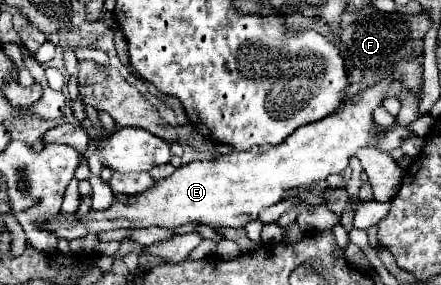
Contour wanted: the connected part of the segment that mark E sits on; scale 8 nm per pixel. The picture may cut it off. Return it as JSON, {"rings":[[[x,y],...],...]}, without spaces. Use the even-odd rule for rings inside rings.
{"rings":[[[385,78],[385,80],[377,82],[375,86],[363,90],[361,98],[357,102],[345,104],[335,114],[331,114],[331,116],[327,116],[327,118],[323,118],[319,122],[313,122],[313,124],[297,128],[285,142],[281,142],[279,146],[269,148],[267,152],[257,152],[257,150],[237,152],[235,150],[235,152],[231,152],[227,156],[213,156],[213,160],[193,160],[193,162],[177,168],[169,178],[155,182],[149,190],[137,192],[137,194],[129,196],[125,202],[115,198],[115,202],[107,210],[101,210],[101,212],[91,210],[85,216],[77,216],[77,214],[63,216],[63,214],[57,214],[53,218],[41,220],[41,230],[53,232],[57,238],[75,240],[75,238],[83,238],[87,234],[99,234],[99,232],[105,232],[105,230],[149,228],[149,226],[177,228],[177,226],[183,226],[183,224],[189,224],[189,222],[203,224],[203,226],[209,226],[213,230],[217,230],[221,226],[225,226],[225,228],[245,226],[247,222],[257,218],[259,210],[269,208],[269,206],[281,202],[281,196],[283,196],[285,190],[295,190],[295,188],[301,188],[301,186],[325,180],[329,174],[339,174],[339,172],[343,172],[349,166],[349,158],[357,152],[357,148],[373,146],[377,142],[377,136],[371,132],[371,128],[375,126],[375,120],[373,120],[371,114],[373,114],[373,110],[377,106],[381,106],[381,98],[385,98],[385,96],[399,96],[399,100],[401,100],[401,112],[395,118],[397,124],[407,126],[407,124],[411,124],[411,122],[415,122],[419,118],[417,116],[419,98],[413,92],[409,92],[407,88],[403,88],[403,84],[399,80]]]}

